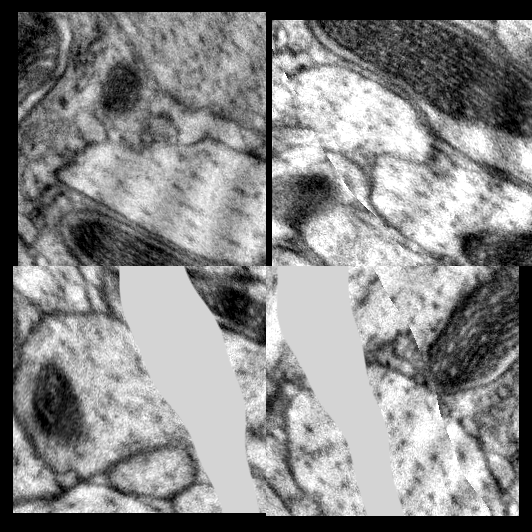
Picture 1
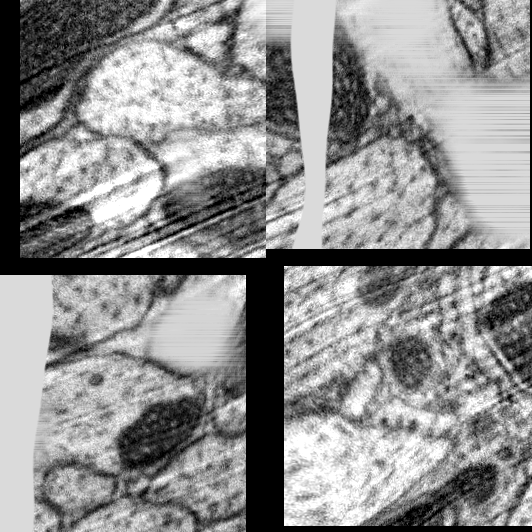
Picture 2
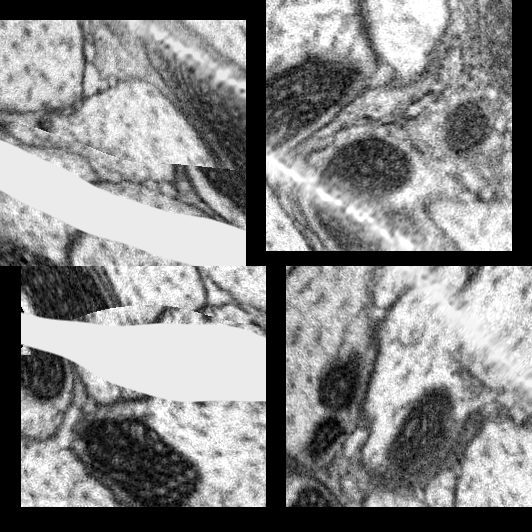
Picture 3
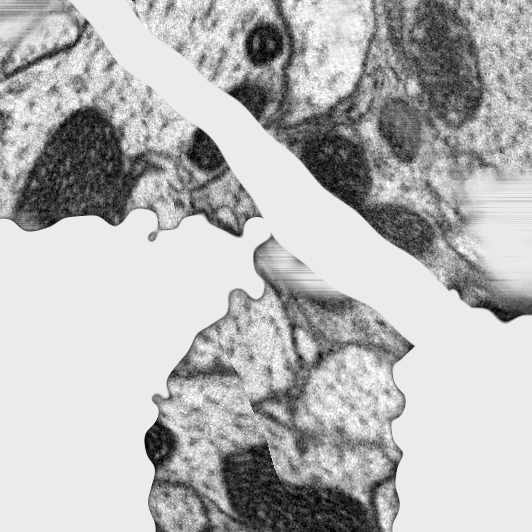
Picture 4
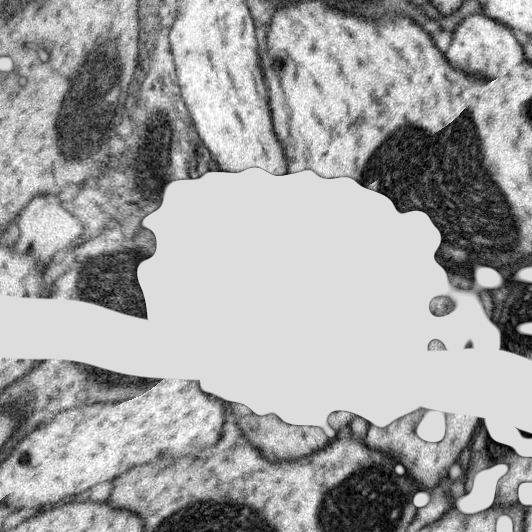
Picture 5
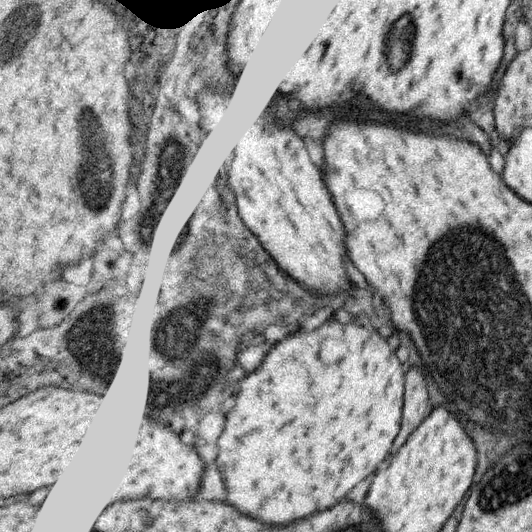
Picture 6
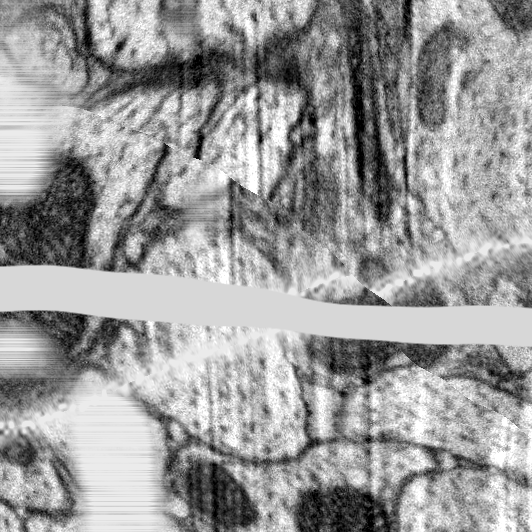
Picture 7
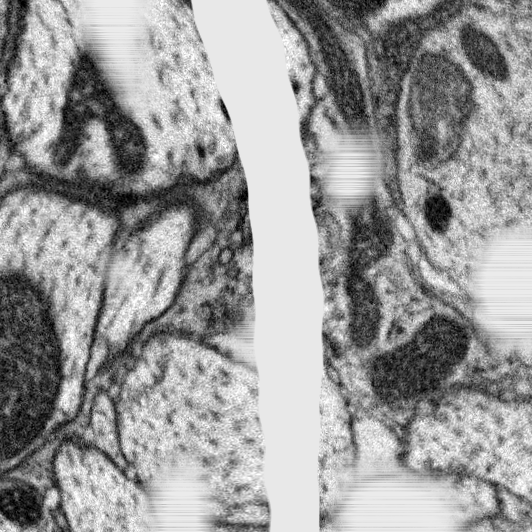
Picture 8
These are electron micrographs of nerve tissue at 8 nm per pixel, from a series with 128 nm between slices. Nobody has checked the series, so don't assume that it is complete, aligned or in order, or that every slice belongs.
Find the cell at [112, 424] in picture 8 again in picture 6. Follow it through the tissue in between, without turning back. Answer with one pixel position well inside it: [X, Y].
[418, 398]

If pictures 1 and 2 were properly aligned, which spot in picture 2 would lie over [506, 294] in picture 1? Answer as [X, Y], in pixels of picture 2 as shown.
[530, 288]

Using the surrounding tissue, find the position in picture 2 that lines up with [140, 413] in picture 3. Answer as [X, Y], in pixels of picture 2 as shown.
[137, 399]

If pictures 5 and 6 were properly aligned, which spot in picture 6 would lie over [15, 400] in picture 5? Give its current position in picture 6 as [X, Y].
[21, 363]

